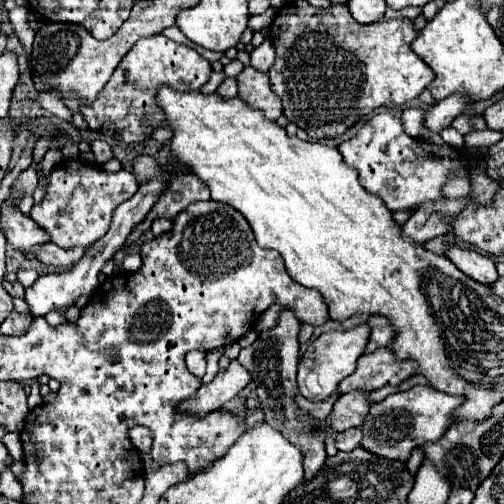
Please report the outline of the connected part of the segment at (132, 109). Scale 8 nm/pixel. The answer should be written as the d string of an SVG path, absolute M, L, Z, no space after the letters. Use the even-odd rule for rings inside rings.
M163 35L143 37L123 57L109 83L99 91L97 99L89 107L81 107L81 115L89 129L105 133L123 143L145 143L151 133L165 125L165 115L157 107L157 87L169 85L177 91L197 91L211 75L211 63L203 59L195 49L173 43Z

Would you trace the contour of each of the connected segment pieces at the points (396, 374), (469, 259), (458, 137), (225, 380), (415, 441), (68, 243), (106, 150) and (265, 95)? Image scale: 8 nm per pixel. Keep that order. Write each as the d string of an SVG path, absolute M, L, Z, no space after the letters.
M383 347L373 353L361 355L355 373L345 377L345 381L339 385L339 391L341 393L349 393L355 389L373 391L383 385L399 385L405 379L409 379L415 369L417 363L413 363L411 359L399 361L395 359L391 349Z
M451 247L447 249L445 253L465 275L469 275L471 279L483 283L483 285L491 285L499 279L497 275L497 269L495 269L495 263L491 257L487 255L481 255L477 251L471 251L471 249L461 249L461 247Z
M447 127L445 131L441 131L441 137L443 137L445 143L451 145L451 147L463 147L463 135L457 133L453 127Z
M237 341L225 347L224 355L231 359L229 367L219 371L209 385L203 385L193 399L185 401L181 405L183 411L203 417L215 409L221 409L227 401L231 401L235 395L239 395L239 391L247 387L247 383L251 381L251 375L245 367L237 363L240 350L241 347Z
M415 385L407 391L397 391L385 397L381 403L371 405L361 425L361 447L365 451L373 451L375 455L383 455L385 459L401 459L405 463L415 447L443 437L447 427L453 423L453 411L463 403L461 399L463 397L447 395L425 385Z
M65 159L47 175L47 189L39 203L33 205L29 217L39 223L61 249L89 247L101 239L111 223L113 211L137 193L137 179L131 171L107 173L99 165L83 159Z
M93 141L91 143L91 149L93 149L93 155L95 155L95 161L99 163L99 165L103 165L103 163L107 163L107 161L111 161L113 159L113 153L111 153L111 147L109 147L109 143L107 141Z
M245 67L243 73L237 77L237 85L241 101L249 103L249 107L253 109L263 111L265 119L275 121L277 117L281 117L283 113L281 99L271 91L267 73L255 71L253 67Z

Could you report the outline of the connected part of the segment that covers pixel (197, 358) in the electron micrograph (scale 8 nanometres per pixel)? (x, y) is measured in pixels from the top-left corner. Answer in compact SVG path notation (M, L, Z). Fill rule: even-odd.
M189 351L187 355L185 355L185 361L187 361L187 367L189 367L189 371L195 375L195 377L203 377L205 375L205 365L207 365L207 361L205 361L205 353L203 351Z

